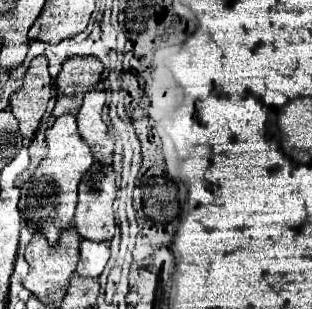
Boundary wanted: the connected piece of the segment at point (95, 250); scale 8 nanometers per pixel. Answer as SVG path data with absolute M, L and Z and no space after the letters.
M84 239L80 243L80 261L78 261L76 273L82 277L98 279L106 267L108 259L110 259L110 245L108 243L94 243L94 241Z

